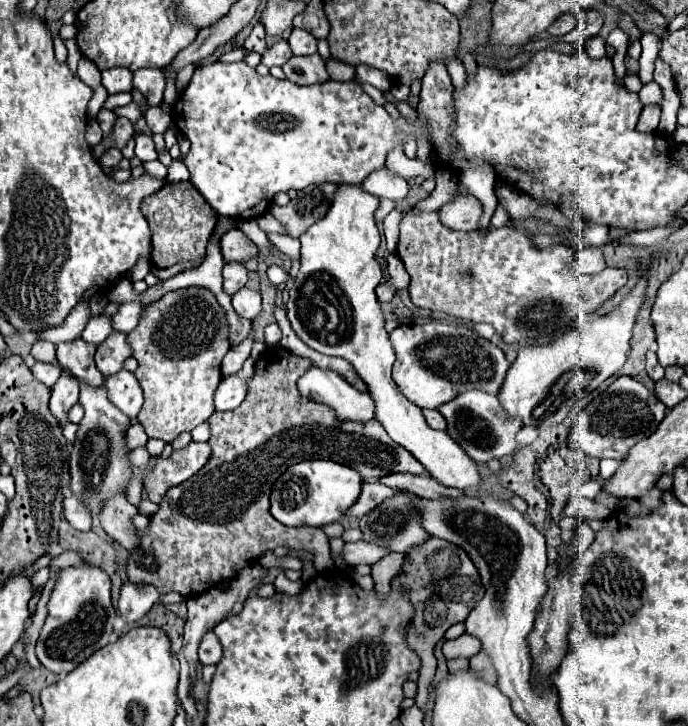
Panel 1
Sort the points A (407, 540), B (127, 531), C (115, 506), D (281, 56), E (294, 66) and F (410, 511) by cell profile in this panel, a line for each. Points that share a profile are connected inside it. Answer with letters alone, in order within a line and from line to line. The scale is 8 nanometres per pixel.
A F
B C
D
E

